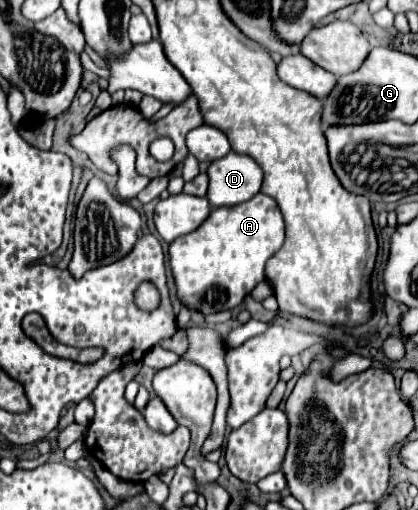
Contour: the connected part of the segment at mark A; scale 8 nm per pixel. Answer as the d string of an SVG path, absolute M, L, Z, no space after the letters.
M259 192L247 200L247 204L235 208L215 208L195 232L169 244L169 264L179 302L205 316L233 310L259 282L265 280L265 260L283 246L283 240L285 224L281 210L267 194Z

